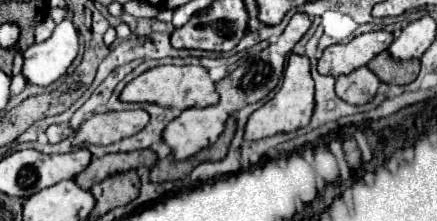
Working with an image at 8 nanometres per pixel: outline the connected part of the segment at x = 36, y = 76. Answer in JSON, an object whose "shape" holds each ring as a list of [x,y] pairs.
{"shape":[[[64,19],[56,25],[54,33],[46,41],[26,49],[22,75],[28,83],[48,87],[66,73],[76,55],[78,31],[74,31],[72,21]]]}

